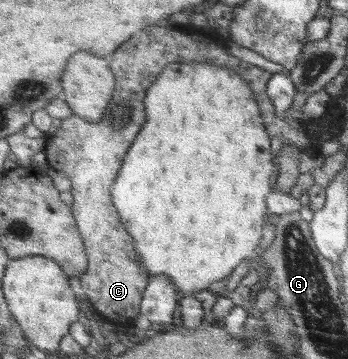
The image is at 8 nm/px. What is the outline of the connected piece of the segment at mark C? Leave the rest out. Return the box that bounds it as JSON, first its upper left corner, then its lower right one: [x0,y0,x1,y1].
[46,26,287,326]

